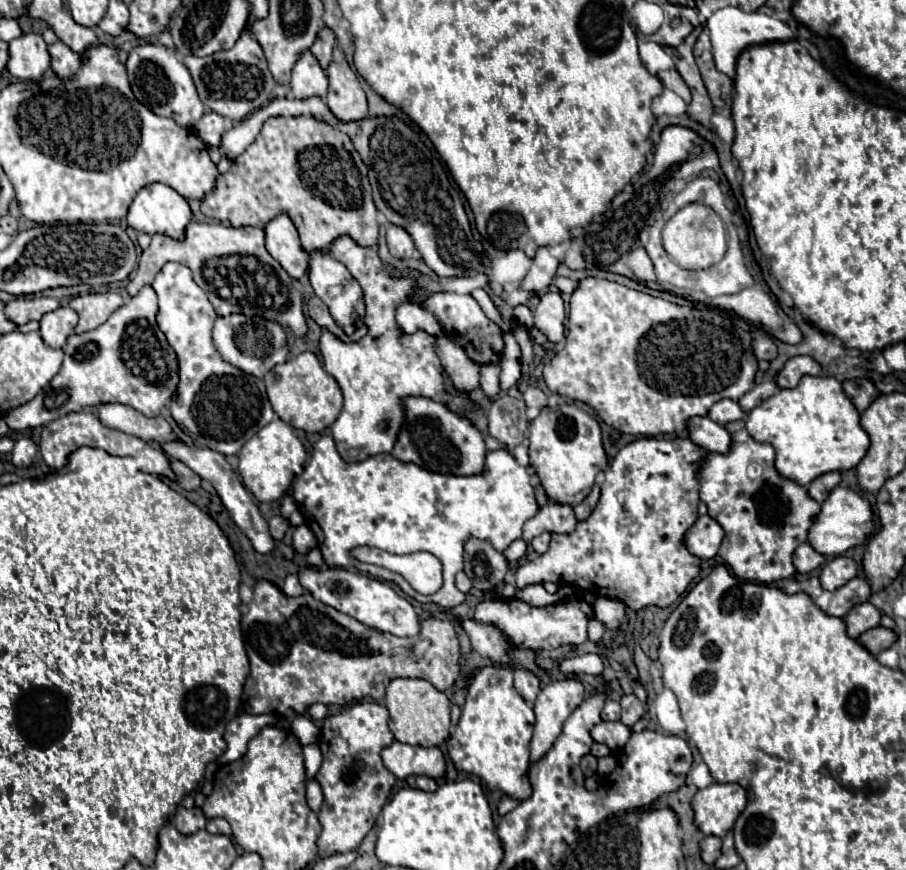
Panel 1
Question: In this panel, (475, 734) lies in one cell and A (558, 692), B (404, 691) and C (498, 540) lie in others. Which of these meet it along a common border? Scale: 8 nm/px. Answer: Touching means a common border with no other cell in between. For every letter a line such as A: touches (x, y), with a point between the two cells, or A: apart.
A: touches (532, 736)
B: touches (449, 736)
C: apart

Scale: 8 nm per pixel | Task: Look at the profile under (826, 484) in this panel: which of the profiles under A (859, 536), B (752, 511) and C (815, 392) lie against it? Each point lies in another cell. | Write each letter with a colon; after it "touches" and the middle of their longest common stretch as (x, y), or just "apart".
A: touches (829, 494)
B: touches (813, 498)
C: touches (823, 474)

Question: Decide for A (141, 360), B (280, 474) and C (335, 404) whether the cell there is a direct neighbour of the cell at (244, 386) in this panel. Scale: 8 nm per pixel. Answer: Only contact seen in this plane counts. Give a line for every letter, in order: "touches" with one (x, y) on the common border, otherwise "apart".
A: touches (167, 342)
B: touches (254, 434)
C: touches (268, 398)

